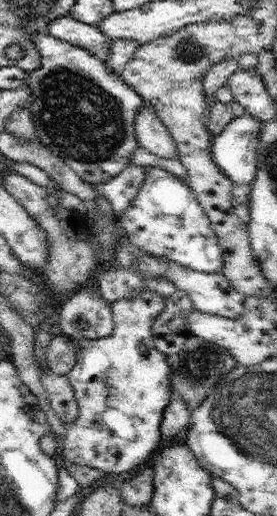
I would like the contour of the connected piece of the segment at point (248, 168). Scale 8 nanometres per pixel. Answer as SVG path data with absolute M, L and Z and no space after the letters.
M245 113L231 120L220 134L212 138L213 162L234 186L248 185L254 181L260 135L260 121Z

